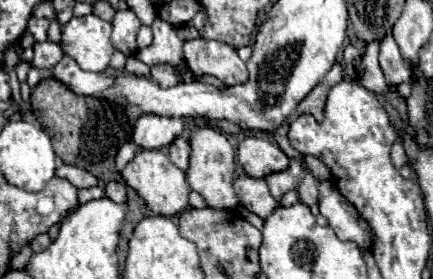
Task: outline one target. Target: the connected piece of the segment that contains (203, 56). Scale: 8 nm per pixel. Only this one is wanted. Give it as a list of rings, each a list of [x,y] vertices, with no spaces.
[[[186,40],[184,56],[188,68],[198,76],[212,74],[224,84],[240,84],[246,80],[246,64],[240,60],[236,48],[216,40]]]

